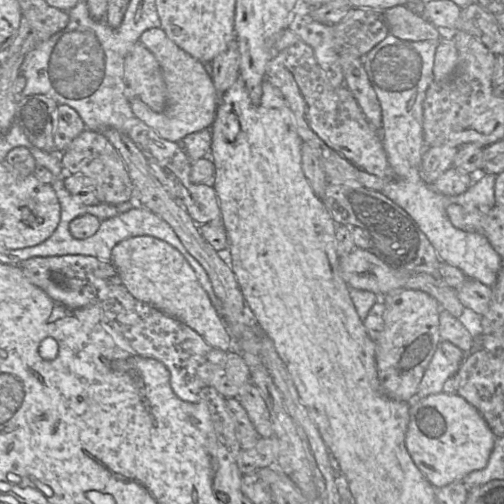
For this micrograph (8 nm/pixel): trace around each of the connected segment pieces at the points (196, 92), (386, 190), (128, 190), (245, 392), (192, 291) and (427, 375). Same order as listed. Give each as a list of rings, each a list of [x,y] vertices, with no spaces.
[[[160,28],[145,30],[140,41],[157,59],[166,84],[167,102],[161,112],[153,111],[139,98],[131,100],[134,115],[154,129],[160,137],[178,143],[187,135],[210,129],[216,114],[218,96],[207,69],[197,59],[179,48]]]
[[[389,33],[385,39],[361,58],[364,70],[367,73],[368,79],[381,106],[382,127],[378,130],[378,134],[385,149],[388,162],[395,174],[394,180],[385,185],[380,192],[411,216],[435,248],[441,262],[459,268],[467,278],[480,281],[489,287],[493,287],[502,266],[502,258],[485,236],[476,232],[466,232],[454,227],[447,217],[446,208],[450,204],[458,204],[465,209],[478,209],[482,212],[490,210],[496,205],[494,189],[496,176],[482,172],[481,177],[473,182],[466,192],[456,196],[448,196],[438,192],[434,184],[426,183],[421,174],[421,162],[427,148],[423,132],[423,102],[427,89],[434,82],[433,64],[438,42],[437,40],[405,41]]]
[[[84,130],[71,141],[63,154],[62,167],[65,177],[84,175],[90,178],[94,182],[100,203],[117,205],[128,202],[133,197],[133,184],[125,163],[102,133]]]
[[[252,381],[245,383],[236,398],[246,410],[260,437],[272,436],[270,412],[257,386]]]
[[[152,236],[128,238],[114,246],[111,263],[136,300],[187,325],[212,347],[229,351],[233,339],[222,317],[199,284],[193,268],[173,246]]]
[[[439,345],[419,384],[416,400],[443,392],[445,382],[458,373],[460,366],[451,363]]]

